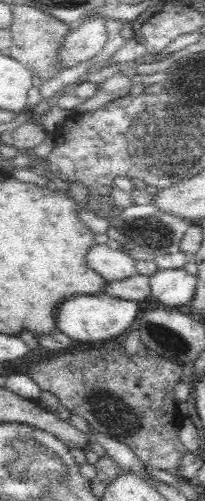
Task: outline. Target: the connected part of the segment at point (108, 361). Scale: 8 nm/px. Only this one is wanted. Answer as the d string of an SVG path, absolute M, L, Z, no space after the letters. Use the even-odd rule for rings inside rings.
M113 340L108 343L76 345L71 350L63 351L58 355L34 363L26 374L36 382L41 390L48 390L48 392L55 394L59 398L59 402L72 415L84 418L96 432L127 444L146 466L159 468L171 472L174 476L179 476L180 460L183 455L187 454L186 448L178 436L184 415L180 413L179 409L174 412L174 406L178 406L174 386L182 381L180 379L182 378L180 364L155 353L148 352L142 356L137 353L128 354L124 346L117 343ZM170 410L176 414L176 416L172 414L176 428L172 428L168 424L170 422Z

